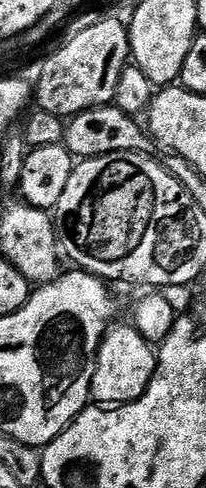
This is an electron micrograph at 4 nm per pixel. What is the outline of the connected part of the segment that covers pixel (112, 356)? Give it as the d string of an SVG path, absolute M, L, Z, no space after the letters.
M132 324L116 326L108 331L102 341L93 367L91 398L94 403L106 408L125 406L139 400L139 396L147 392L157 371L157 355L150 342Z

